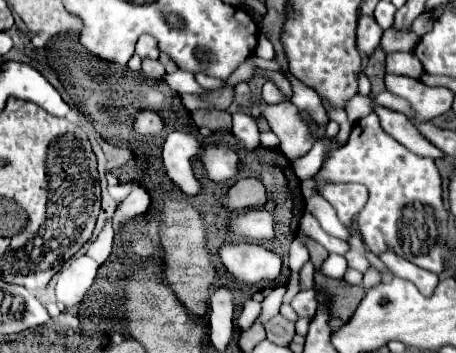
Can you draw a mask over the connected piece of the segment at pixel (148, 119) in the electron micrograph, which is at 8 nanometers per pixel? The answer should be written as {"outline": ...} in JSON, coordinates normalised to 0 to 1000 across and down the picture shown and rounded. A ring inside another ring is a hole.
{"outline":[[[307,312],[294,334],[294,382],[298,388],[338,388],[360,363],[357,334],[333,312]]]}

